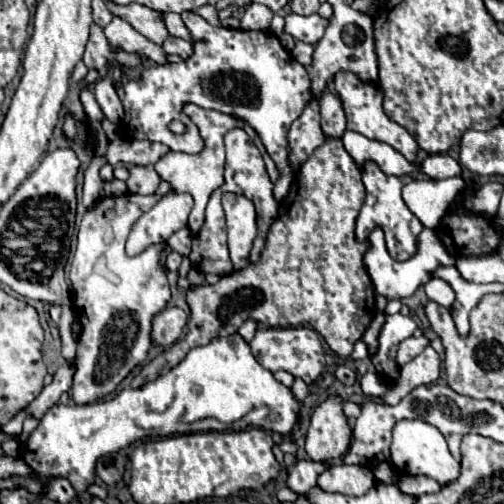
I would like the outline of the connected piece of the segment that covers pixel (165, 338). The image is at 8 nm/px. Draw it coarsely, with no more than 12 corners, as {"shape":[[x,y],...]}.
{"shape":[[181,308],[153,318],[155,346],[173,346],[187,324]]}

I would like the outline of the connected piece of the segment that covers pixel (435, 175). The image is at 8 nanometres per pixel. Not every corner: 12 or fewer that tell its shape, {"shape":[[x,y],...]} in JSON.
{"shape":[[430,154],[421,170],[433,180],[461,176],[448,154]]}

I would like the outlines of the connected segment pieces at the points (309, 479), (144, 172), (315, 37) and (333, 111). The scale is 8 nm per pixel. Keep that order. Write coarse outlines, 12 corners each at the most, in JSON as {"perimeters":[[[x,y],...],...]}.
{"perimeters":[[[299,460],[287,488],[307,494],[329,468],[327,462]],[[131,166],[127,190],[155,194],[161,178],[153,166]],[[319,14],[285,16],[285,32],[317,44],[327,28]],[[325,88],[319,96],[325,136],[341,138],[345,112],[339,96]]]}

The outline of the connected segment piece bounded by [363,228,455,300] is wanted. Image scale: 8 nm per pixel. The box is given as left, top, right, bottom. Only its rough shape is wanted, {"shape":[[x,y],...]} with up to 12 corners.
{"shape":[[383,230],[369,234],[363,258],[375,292],[409,298],[455,266],[433,230],[423,230],[423,258],[391,260]]}

